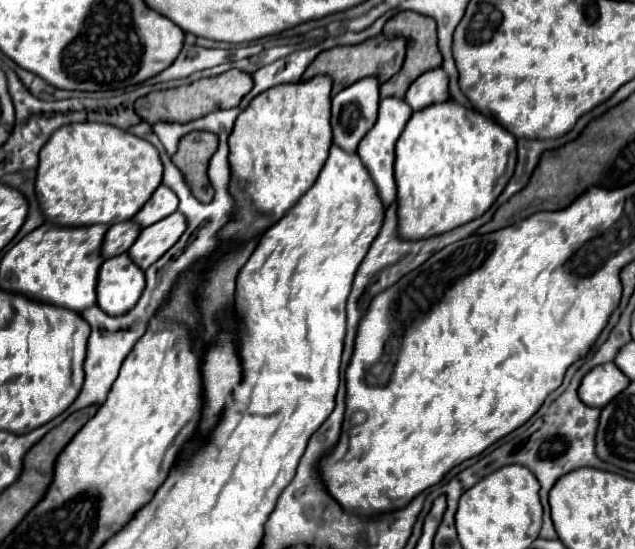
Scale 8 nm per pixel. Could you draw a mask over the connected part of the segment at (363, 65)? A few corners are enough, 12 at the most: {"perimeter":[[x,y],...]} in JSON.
{"perimeter":[[384,33],[322,51],[302,79],[330,75],[332,95],[400,71],[404,37]]}

